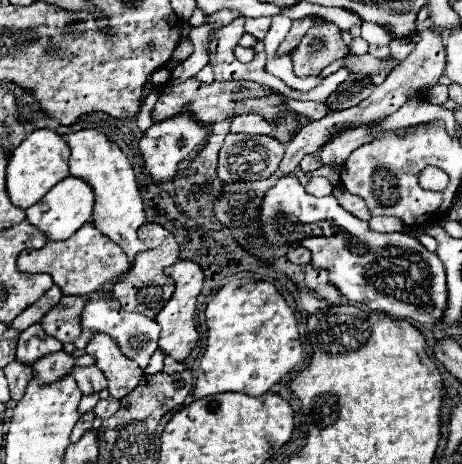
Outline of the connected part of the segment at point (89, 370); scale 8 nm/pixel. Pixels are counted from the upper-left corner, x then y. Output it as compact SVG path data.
M93 364L93 366L75 366L73 368L73 378L77 380L79 388L83 394L93 394L93 392L101 392L103 388L107 388L107 380L105 374Z

